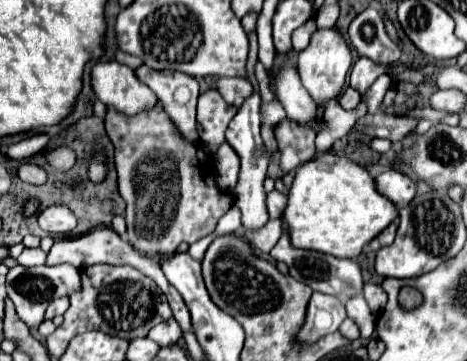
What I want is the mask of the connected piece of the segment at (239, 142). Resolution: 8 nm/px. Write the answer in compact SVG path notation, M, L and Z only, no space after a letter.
M253 93L245 103L243 107L237 111L237 115L233 117L229 129L227 129L227 143L235 149L235 153L239 155L239 161L241 161L241 171L239 171L239 181L233 189L233 203L241 209L243 217L241 217L241 225L245 231L255 231L255 229L261 229L267 221L269 221L269 215L267 215L267 207L265 207L265 189L263 189L263 181L265 181L265 175L267 175L267 165L269 165L269 153L265 151L263 147L263 141L261 141L261 135L259 135L259 103L261 103L261 97L257 93Z

